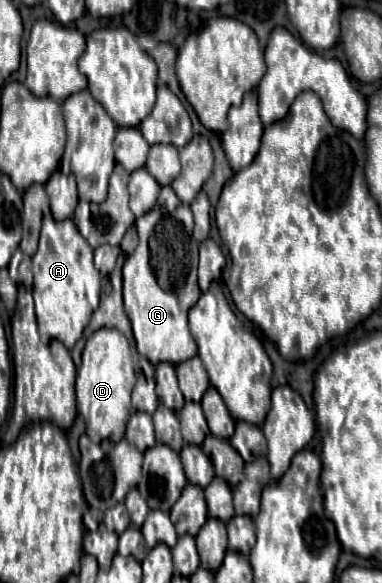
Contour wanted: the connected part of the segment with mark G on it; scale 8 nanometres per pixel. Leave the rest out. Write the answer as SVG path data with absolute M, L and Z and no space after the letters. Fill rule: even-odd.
M156 205L152 211L136 219L140 241L136 251L128 255L122 267L123 303L126 315L130 319L138 353L146 357L152 365L158 365L162 361L178 365L186 359L192 359L198 351L188 329L189 311L202 293L196 281L198 243L192 237L194 221L188 205L180 205L172 215L164 215L162 219L160 217L162 211ZM150 263L154 263L154 271L158 271L158 279L170 279L171 290L160 289L154 271L150 269Z

